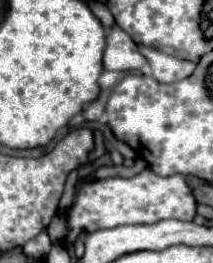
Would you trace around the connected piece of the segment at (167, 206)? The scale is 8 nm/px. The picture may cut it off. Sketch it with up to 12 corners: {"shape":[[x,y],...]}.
{"shape":[[148,167],[78,189],[66,241],[128,223],[192,221],[182,175]]}

